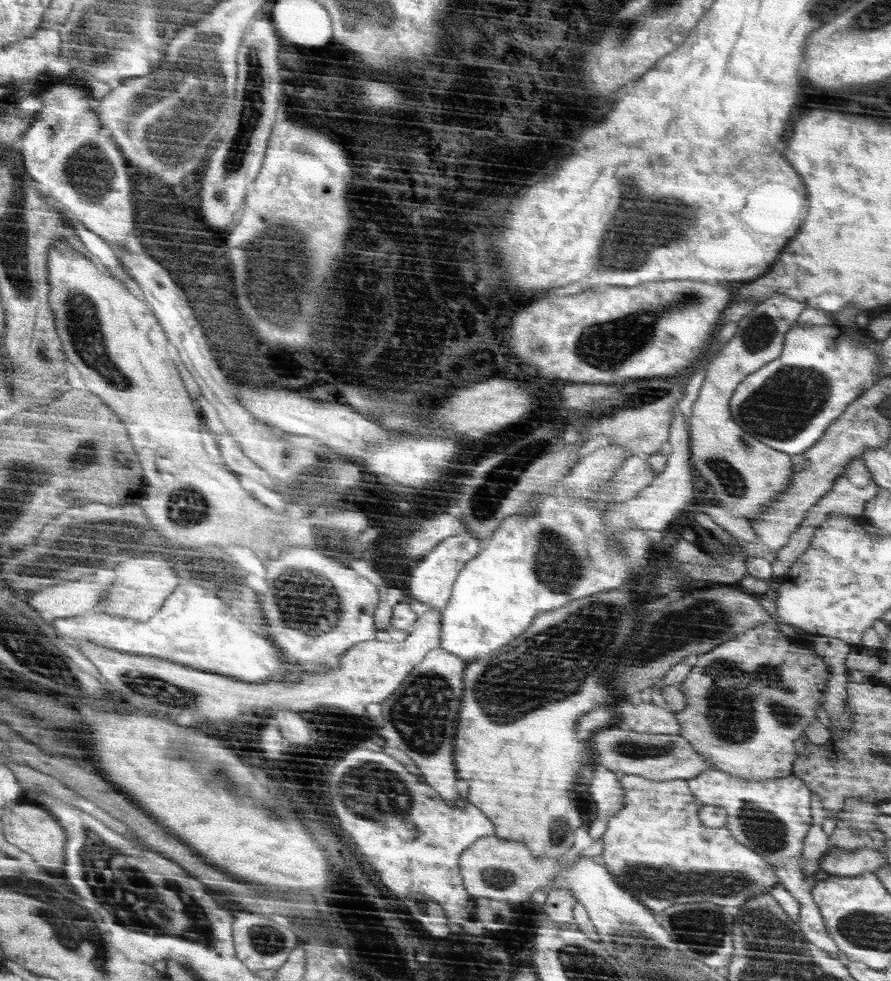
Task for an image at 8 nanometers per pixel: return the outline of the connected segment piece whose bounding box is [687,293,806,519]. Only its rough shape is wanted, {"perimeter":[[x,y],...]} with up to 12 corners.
{"perimeter":[[762,301],[707,364],[690,464],[732,516],[789,487],[791,455],[732,419],[734,389],[780,356],[803,302]]}

